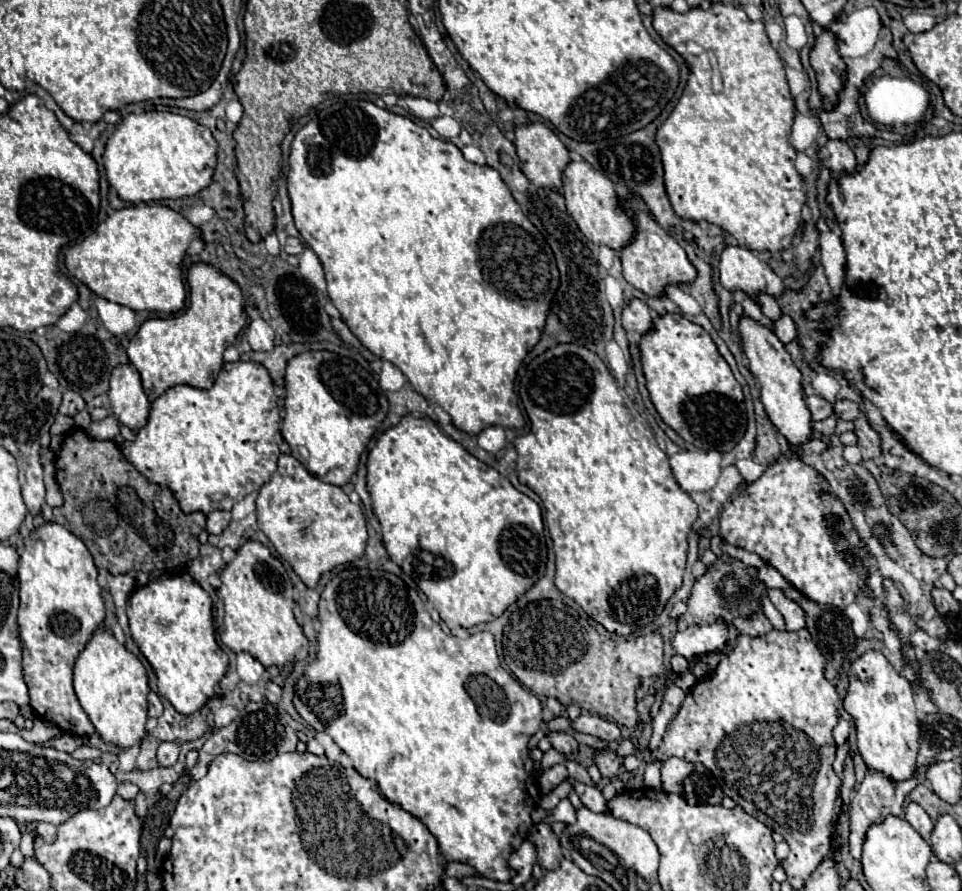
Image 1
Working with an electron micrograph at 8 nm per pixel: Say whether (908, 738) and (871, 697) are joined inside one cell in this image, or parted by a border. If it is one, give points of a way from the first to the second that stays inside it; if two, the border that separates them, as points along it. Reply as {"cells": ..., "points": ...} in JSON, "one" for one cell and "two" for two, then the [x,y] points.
{"cells":"one","points":[[898,725]]}

